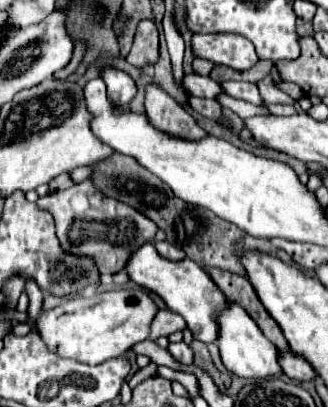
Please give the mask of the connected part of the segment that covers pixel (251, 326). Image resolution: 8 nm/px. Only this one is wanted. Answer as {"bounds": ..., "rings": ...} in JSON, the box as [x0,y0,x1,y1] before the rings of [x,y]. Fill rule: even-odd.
{"bounds":[217,304,281,378],"rings":[[[229,304],[217,314],[217,326],[219,326],[219,338],[217,346],[221,352],[221,360],[225,368],[241,378],[267,378],[281,374],[281,366],[277,362],[277,348],[261,334],[253,318],[237,304]]]}

